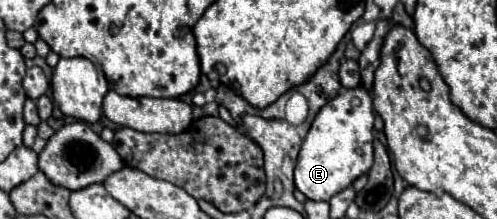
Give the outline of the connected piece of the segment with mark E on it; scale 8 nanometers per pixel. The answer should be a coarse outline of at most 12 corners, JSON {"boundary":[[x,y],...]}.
{"boundary":[[357,86],[315,116],[295,186],[331,200],[373,164],[373,102]]}

